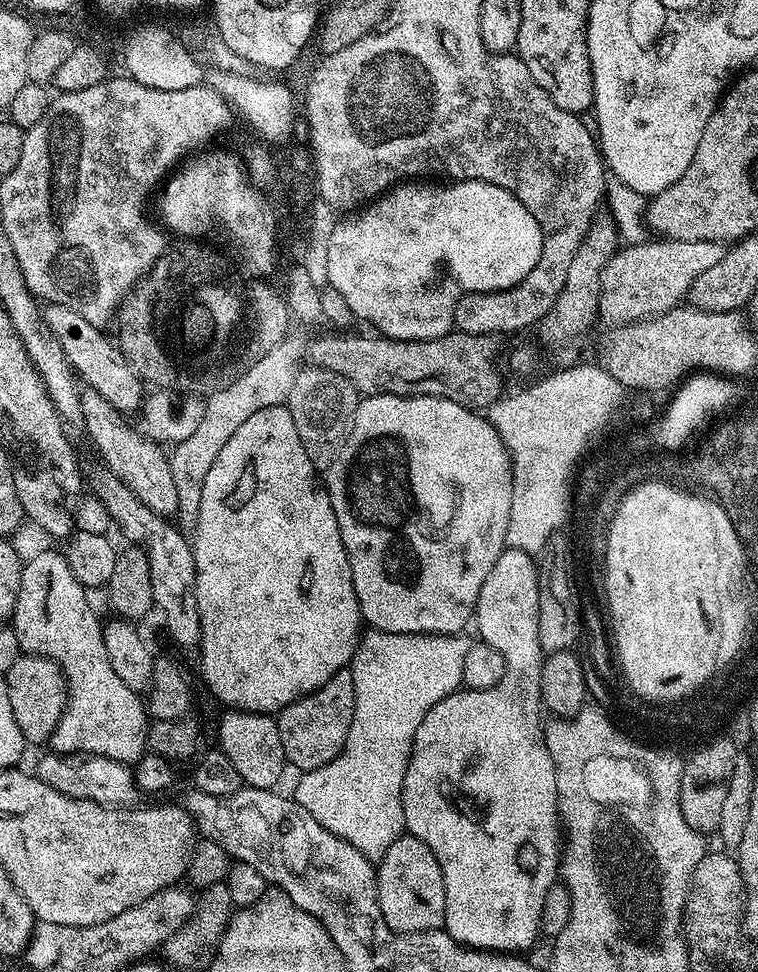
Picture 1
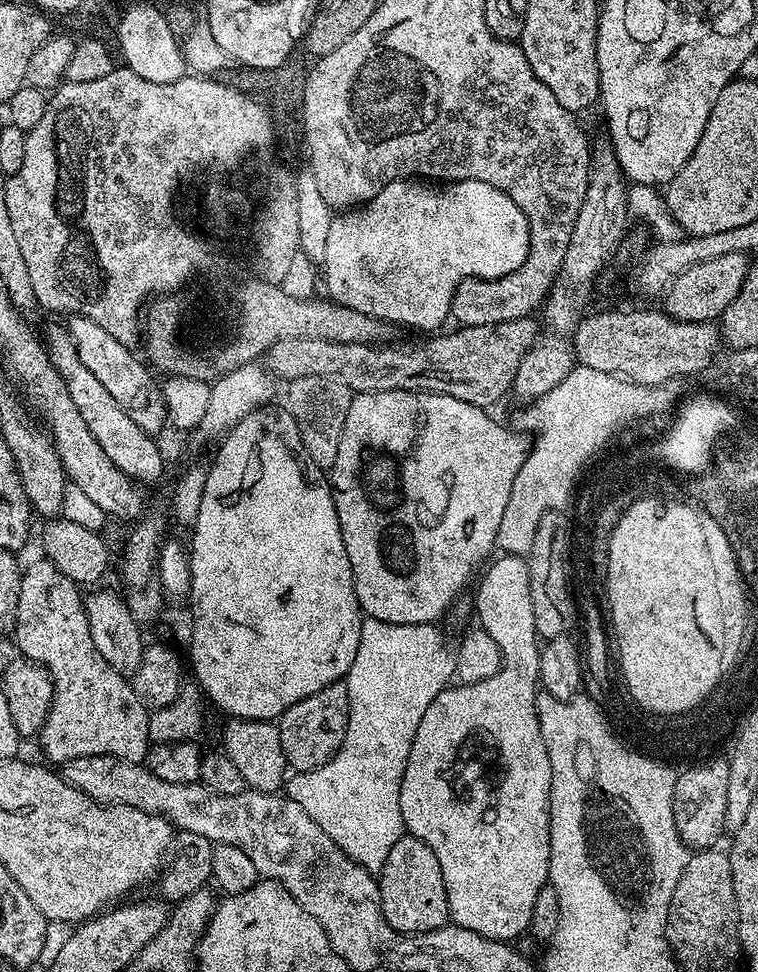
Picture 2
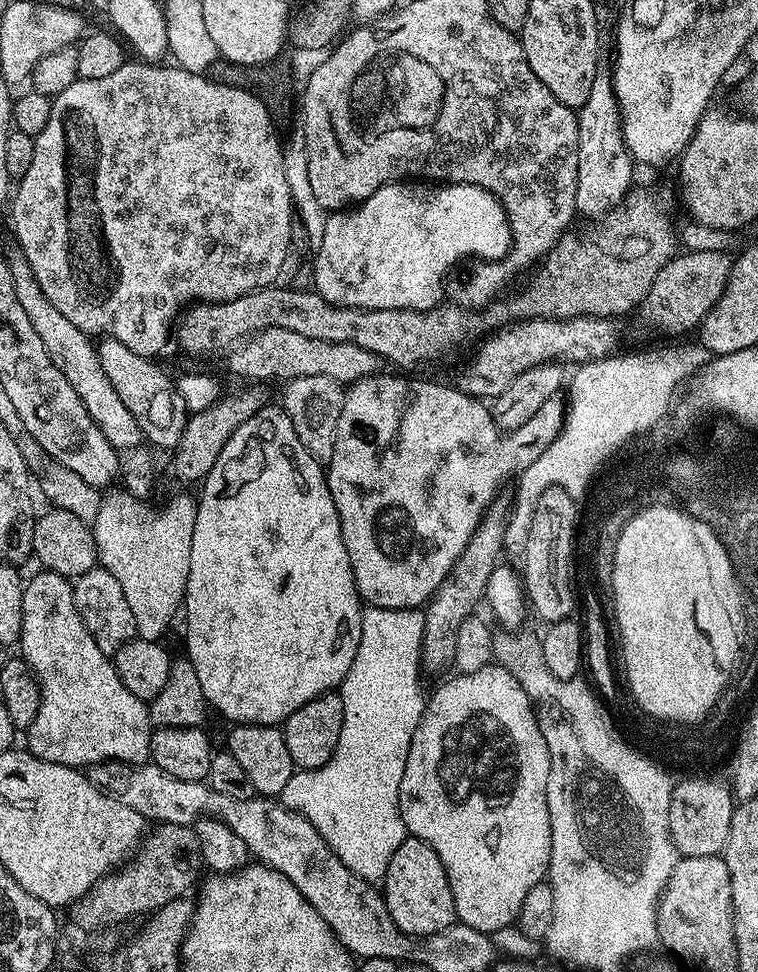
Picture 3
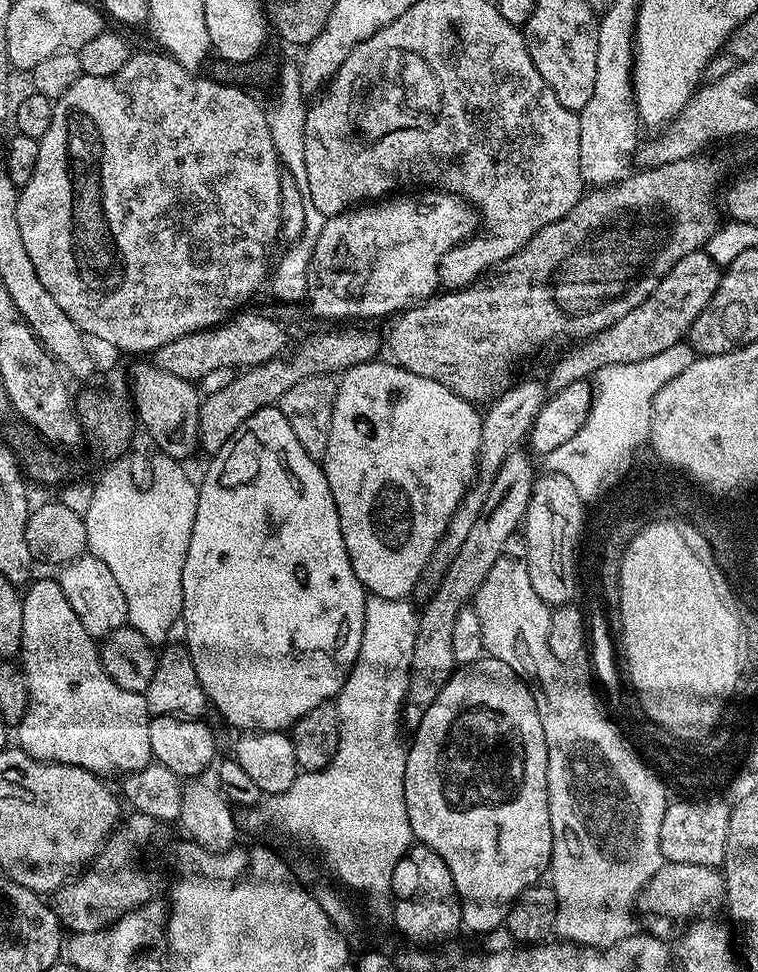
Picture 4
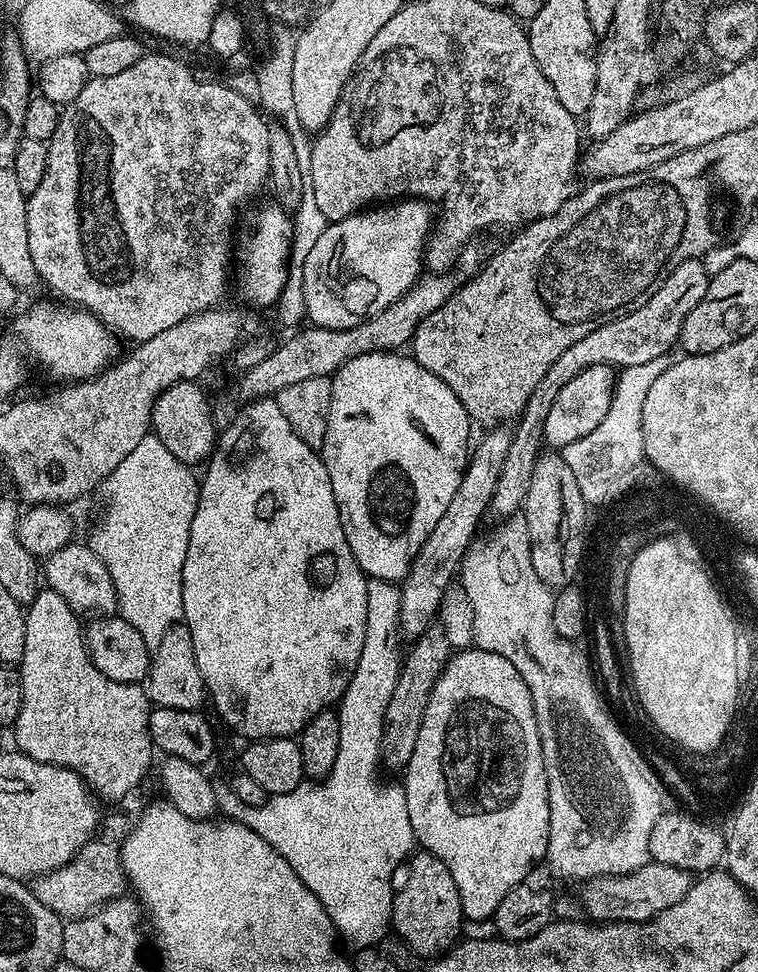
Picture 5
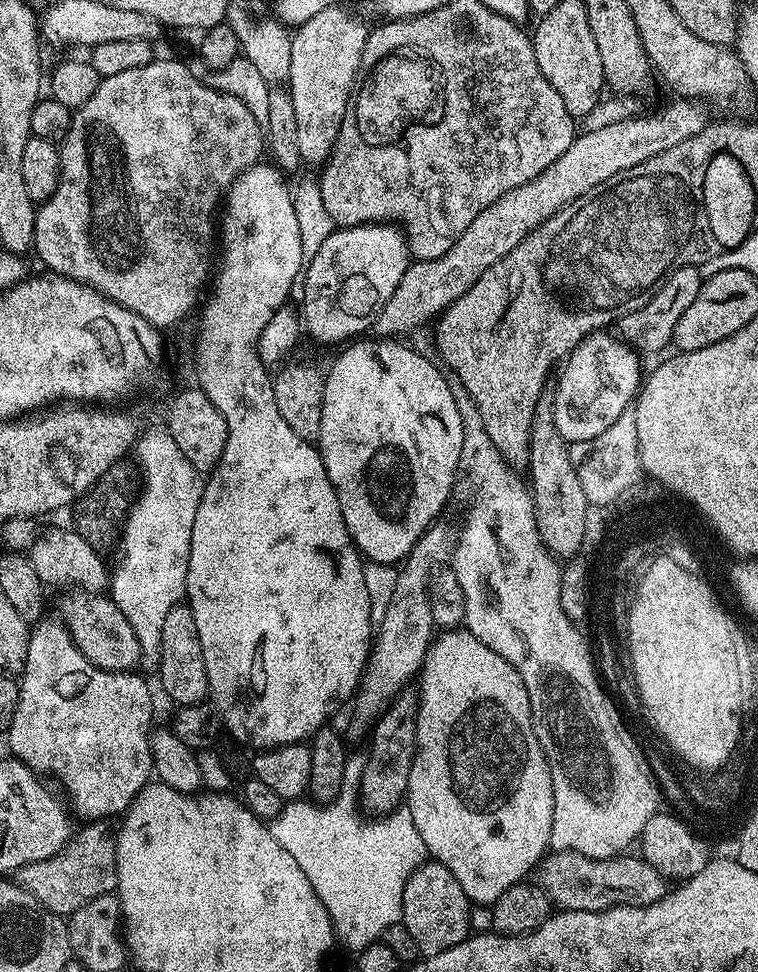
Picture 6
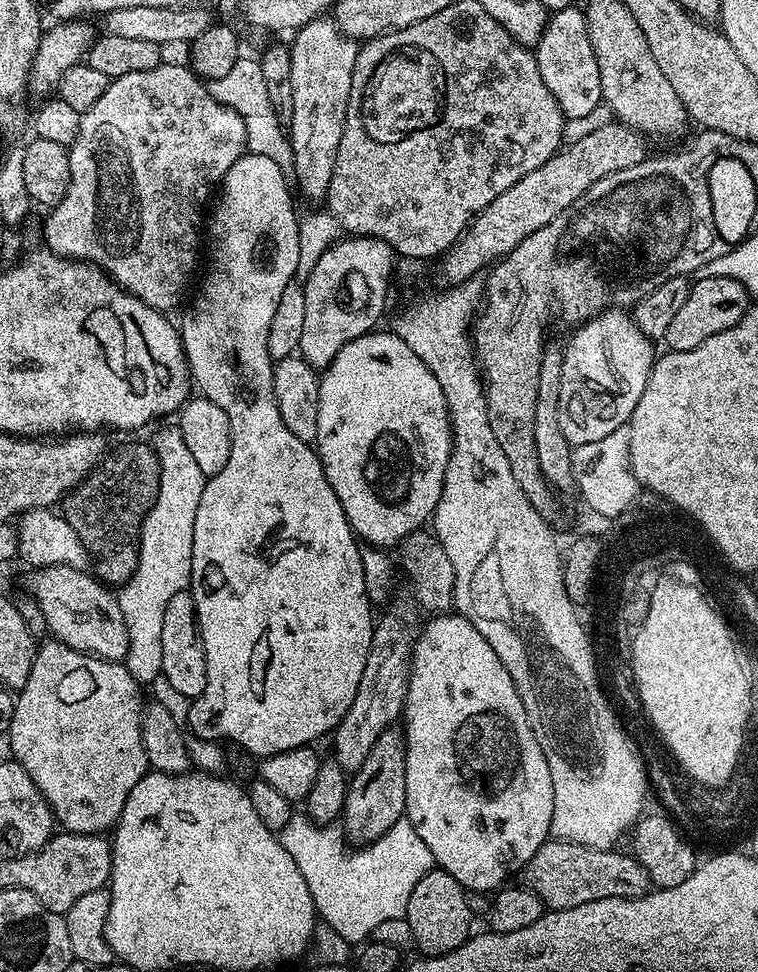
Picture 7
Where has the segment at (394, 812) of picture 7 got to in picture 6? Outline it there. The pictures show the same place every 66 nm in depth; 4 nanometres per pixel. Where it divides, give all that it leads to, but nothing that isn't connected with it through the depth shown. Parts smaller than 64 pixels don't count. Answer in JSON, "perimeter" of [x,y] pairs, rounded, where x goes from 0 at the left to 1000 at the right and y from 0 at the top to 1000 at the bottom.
{"perimeter":[[[530,711],[517,719],[489,750],[491,766],[485,770],[480,792],[472,803],[472,827],[487,841],[511,840],[534,826],[541,805],[541,788],[546,788],[549,775],[553,725],[554,718],[547,711]]]}

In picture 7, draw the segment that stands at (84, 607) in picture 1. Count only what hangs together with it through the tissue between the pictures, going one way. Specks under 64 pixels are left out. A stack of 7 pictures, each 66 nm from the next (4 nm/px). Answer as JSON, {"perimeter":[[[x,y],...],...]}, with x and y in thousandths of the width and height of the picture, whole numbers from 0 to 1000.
{"perimeter":[[[73,656],[59,657],[49,666],[40,698],[34,706],[25,709],[18,743],[13,743],[8,761],[16,769],[15,781],[40,796],[45,809],[50,809],[69,832],[73,847],[83,855],[115,860],[146,857],[158,845],[161,829],[166,829],[172,813],[177,813],[198,792],[187,767],[185,712],[186,705],[162,682],[99,671]]]}

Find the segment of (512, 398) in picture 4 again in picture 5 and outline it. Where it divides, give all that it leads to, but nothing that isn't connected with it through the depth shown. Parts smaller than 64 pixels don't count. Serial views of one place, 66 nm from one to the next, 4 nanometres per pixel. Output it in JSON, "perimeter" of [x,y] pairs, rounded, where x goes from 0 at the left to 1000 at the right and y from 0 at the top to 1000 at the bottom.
{"perimeter":[[[656,438],[642,441],[633,454],[627,454],[628,462],[621,462],[612,491],[588,521],[578,541],[567,545],[567,553],[557,558],[557,566],[544,576],[541,586],[533,592],[528,606],[528,648],[534,655],[547,656],[577,641],[580,620],[588,607],[603,596],[612,571],[629,555],[633,534],[649,522],[652,500],[657,500],[657,488],[662,488],[662,475],[668,475],[668,466],[673,464],[675,444],[669,439]]]}

